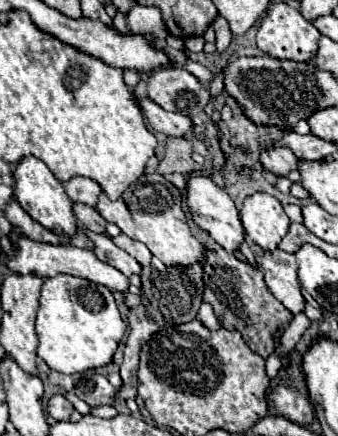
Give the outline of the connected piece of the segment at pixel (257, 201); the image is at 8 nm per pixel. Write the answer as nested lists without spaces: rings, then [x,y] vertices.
[[[256,192],[244,200],[240,220],[252,242],[264,250],[274,250],[290,226],[282,204],[266,192]]]

